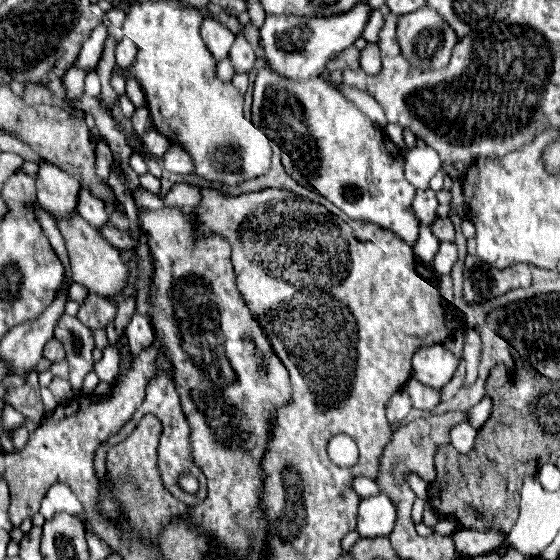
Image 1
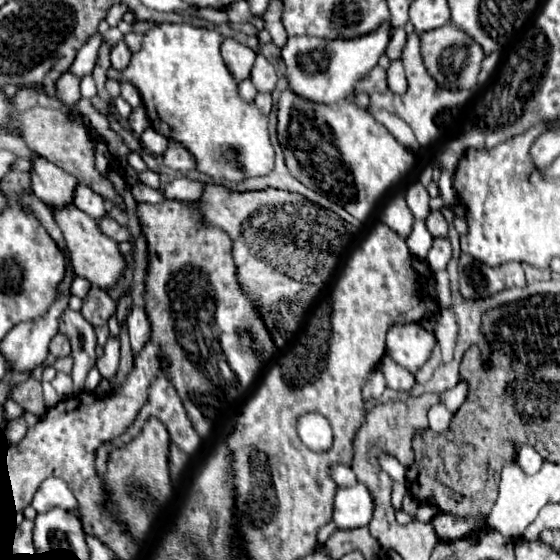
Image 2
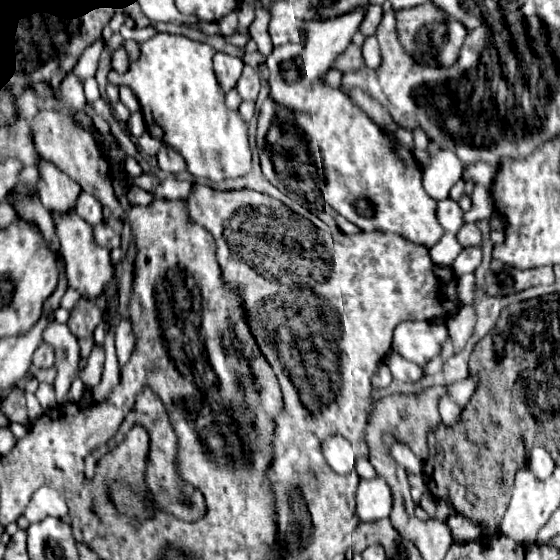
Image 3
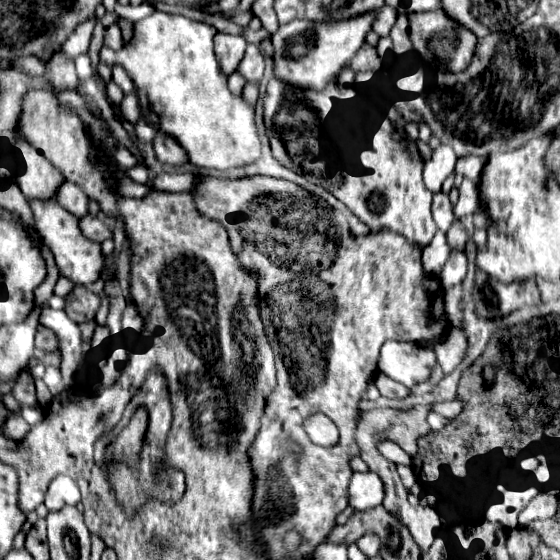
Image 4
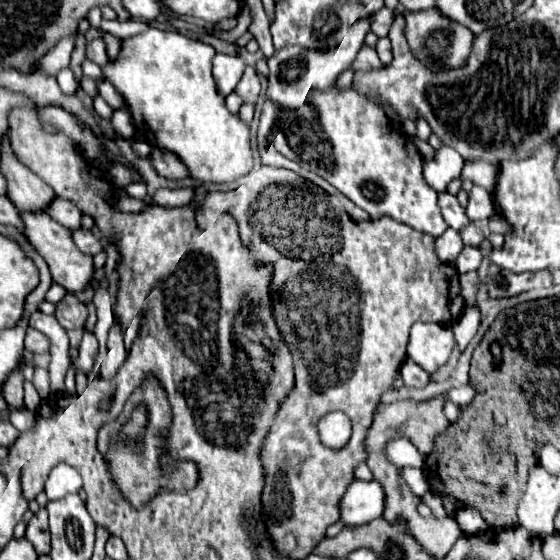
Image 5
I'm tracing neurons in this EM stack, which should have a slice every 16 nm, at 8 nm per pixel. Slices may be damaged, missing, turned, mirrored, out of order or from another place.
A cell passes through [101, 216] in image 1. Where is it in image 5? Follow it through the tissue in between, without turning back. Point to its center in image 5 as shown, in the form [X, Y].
[60, 211]

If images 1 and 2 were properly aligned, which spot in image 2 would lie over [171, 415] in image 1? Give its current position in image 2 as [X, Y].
[177, 421]

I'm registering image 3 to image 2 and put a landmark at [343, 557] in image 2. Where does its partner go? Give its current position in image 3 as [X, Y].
[366, 550]

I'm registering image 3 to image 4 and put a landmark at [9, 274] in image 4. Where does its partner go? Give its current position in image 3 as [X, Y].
[20, 284]

